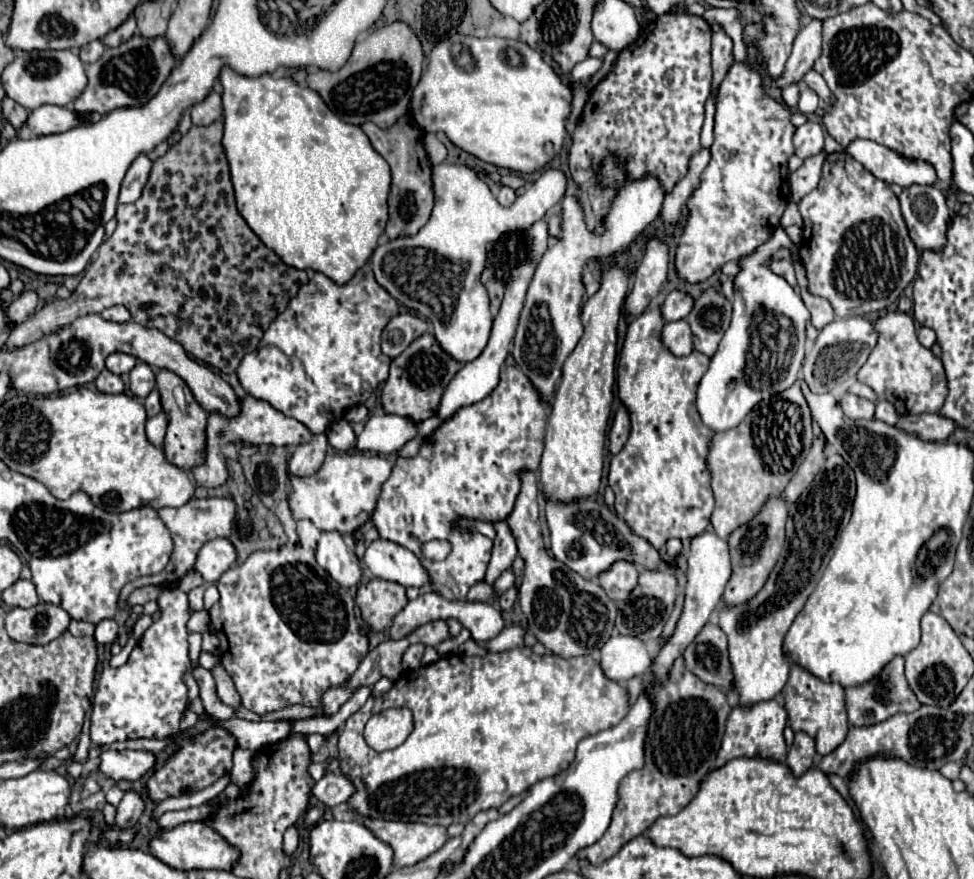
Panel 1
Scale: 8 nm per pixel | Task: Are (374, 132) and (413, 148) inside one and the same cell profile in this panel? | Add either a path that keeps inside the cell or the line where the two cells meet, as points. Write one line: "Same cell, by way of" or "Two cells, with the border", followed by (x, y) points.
Same cell, by way of (395, 136)

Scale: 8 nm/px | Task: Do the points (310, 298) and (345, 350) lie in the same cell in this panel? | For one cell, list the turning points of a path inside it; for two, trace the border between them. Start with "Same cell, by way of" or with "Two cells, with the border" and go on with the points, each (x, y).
Same cell, by way of (336, 326)

